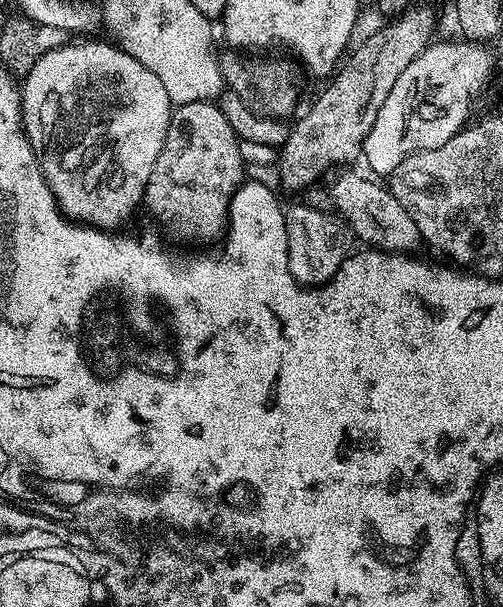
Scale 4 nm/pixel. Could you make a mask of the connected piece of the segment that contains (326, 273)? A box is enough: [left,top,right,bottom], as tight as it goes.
[285,204,351,288]

